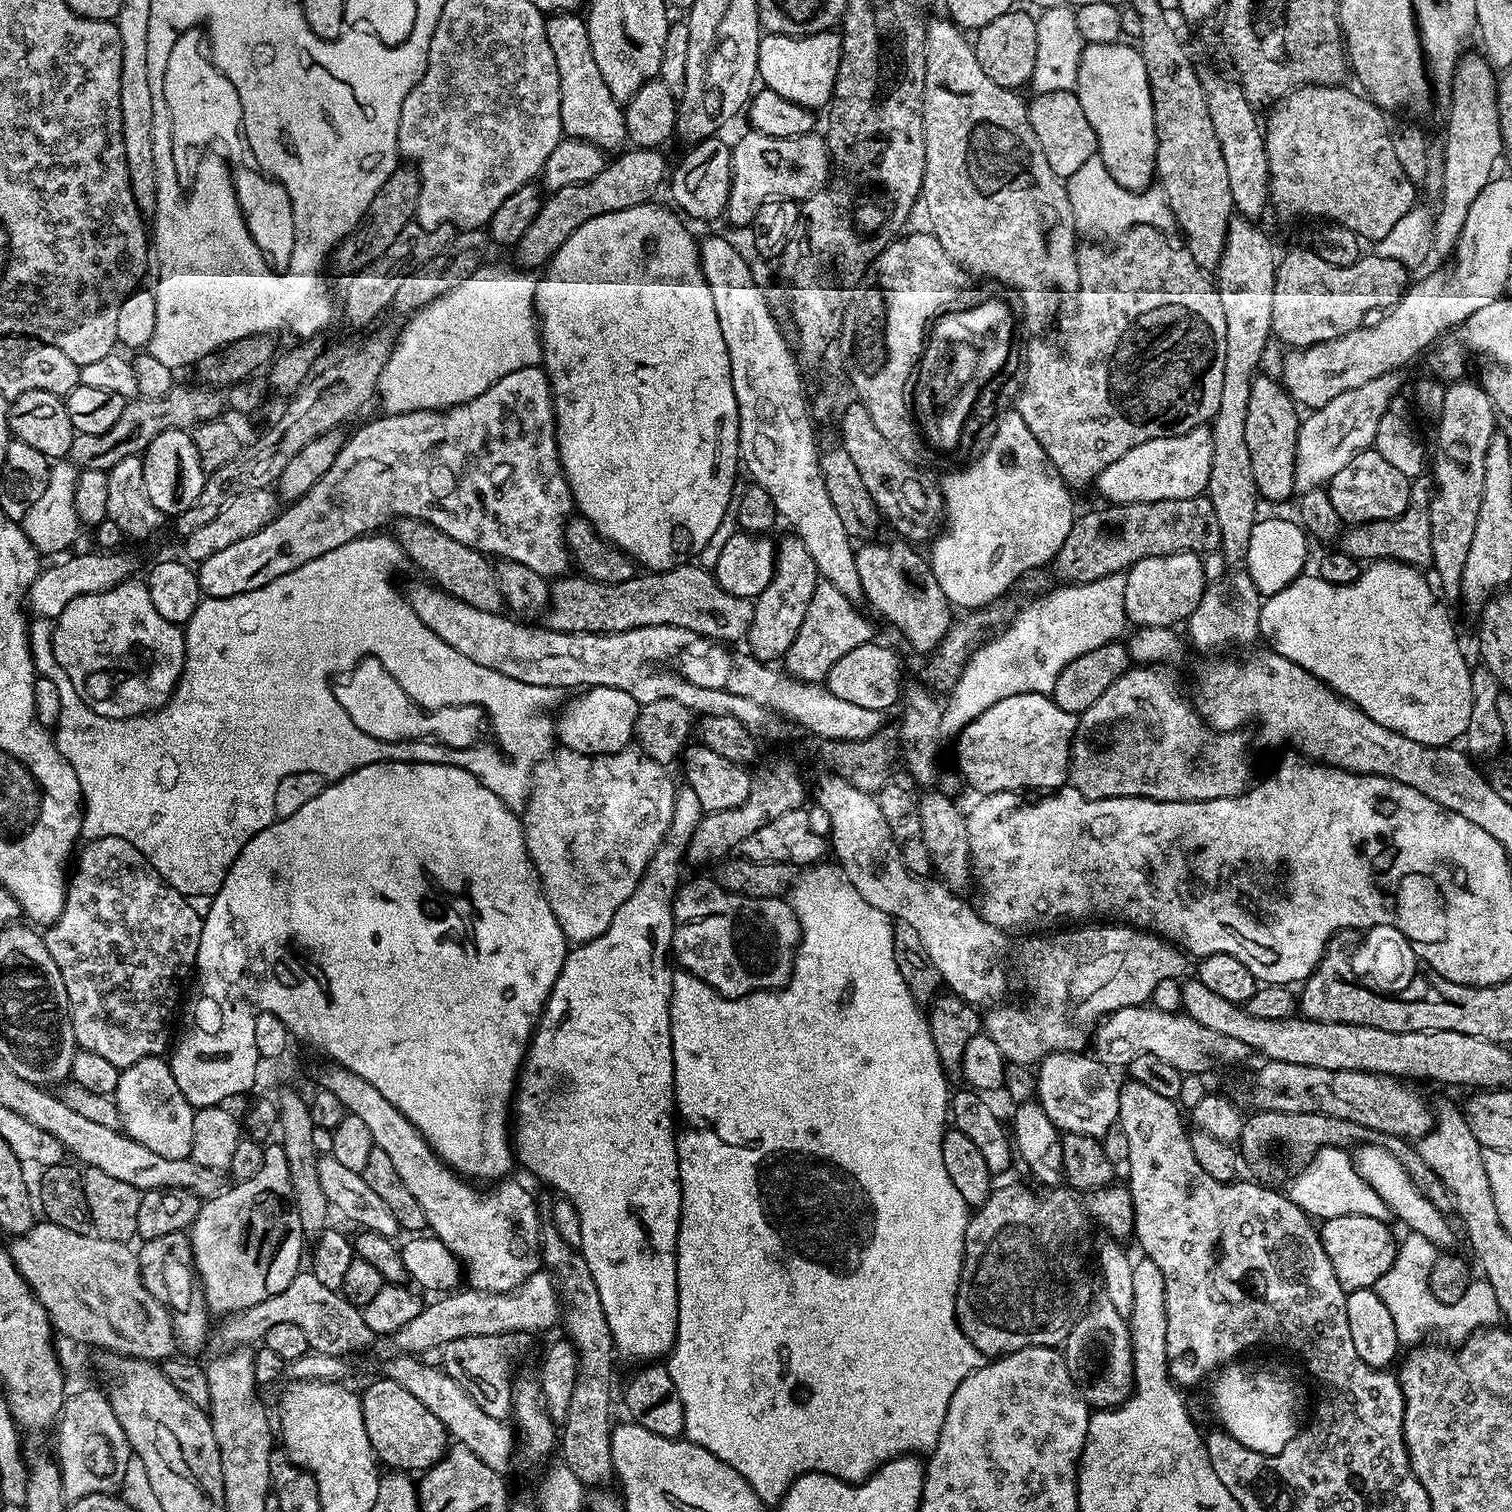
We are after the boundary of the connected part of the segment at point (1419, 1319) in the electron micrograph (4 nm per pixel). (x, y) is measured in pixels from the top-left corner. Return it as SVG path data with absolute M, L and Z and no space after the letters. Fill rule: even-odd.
M1409 1231L1407 1235L1405 1240L1399 1241L1390 1270L1386 1270L1382 1278L1378 1278L1374 1289L1378 1298L1386 1302L1390 1318L1394 1318L1394 1330L1398 1330L1401 1345L1419 1345L1431 1337L1428 1336L1431 1332L1437 1332L1444 1339L1441 1341L1460 1346L1477 1329L1495 1327L1501 1321L1500 1307L1493 1287L1485 1280L1473 1280L1469 1283L1461 1301L1454 1304L1438 1302L1438 1298L1430 1294L1428 1285L1428 1275L1430 1270L1434 1270L1434 1262L1438 1255L1437 1245L1430 1243L1425 1236L1417 1232ZM1470 1304L1473 1304L1472 1309L1468 1308Z

